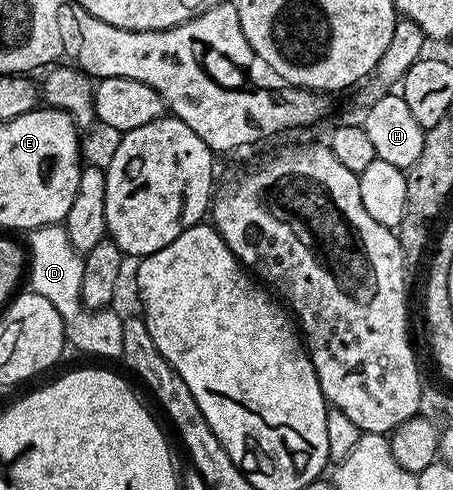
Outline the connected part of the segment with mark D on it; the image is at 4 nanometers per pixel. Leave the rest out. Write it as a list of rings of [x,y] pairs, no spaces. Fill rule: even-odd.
[[[51,225],[35,227],[29,232],[30,251],[28,247],[28,284],[29,290],[40,297],[52,301],[52,309],[60,313],[66,325],[66,337],[71,348],[83,351],[86,355],[99,355],[102,359],[117,360],[122,353],[122,321],[114,309],[90,310],[82,306],[80,285],[84,277],[83,256],[68,241],[65,226]]]

